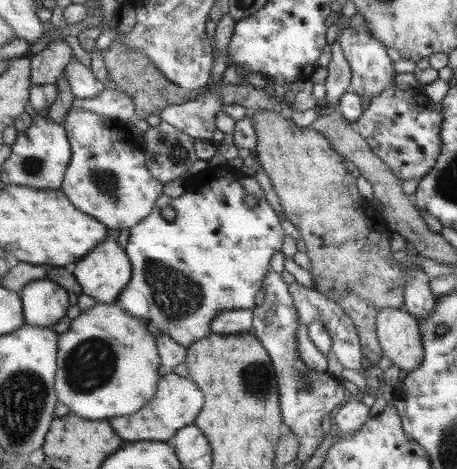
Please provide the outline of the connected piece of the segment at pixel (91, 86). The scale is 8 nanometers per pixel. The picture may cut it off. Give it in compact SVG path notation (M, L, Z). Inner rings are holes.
M77 59L65 68L63 74L71 84L74 96L78 100L92 100L104 90L104 83L96 76L94 69L84 66Z

